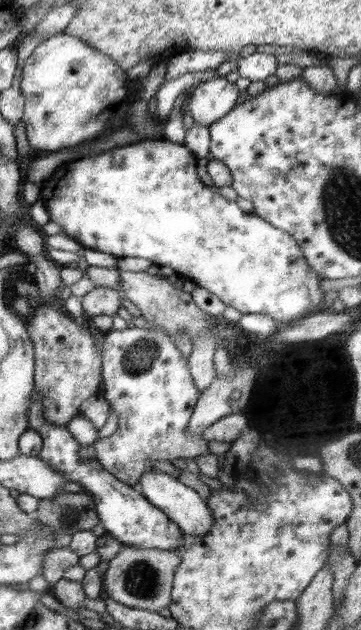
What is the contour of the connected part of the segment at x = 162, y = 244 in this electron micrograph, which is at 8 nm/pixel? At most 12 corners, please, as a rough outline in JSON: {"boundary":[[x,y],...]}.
{"boundary":[[166,139],[61,164],[70,238],[144,258],[242,314],[323,310],[288,232]]}

